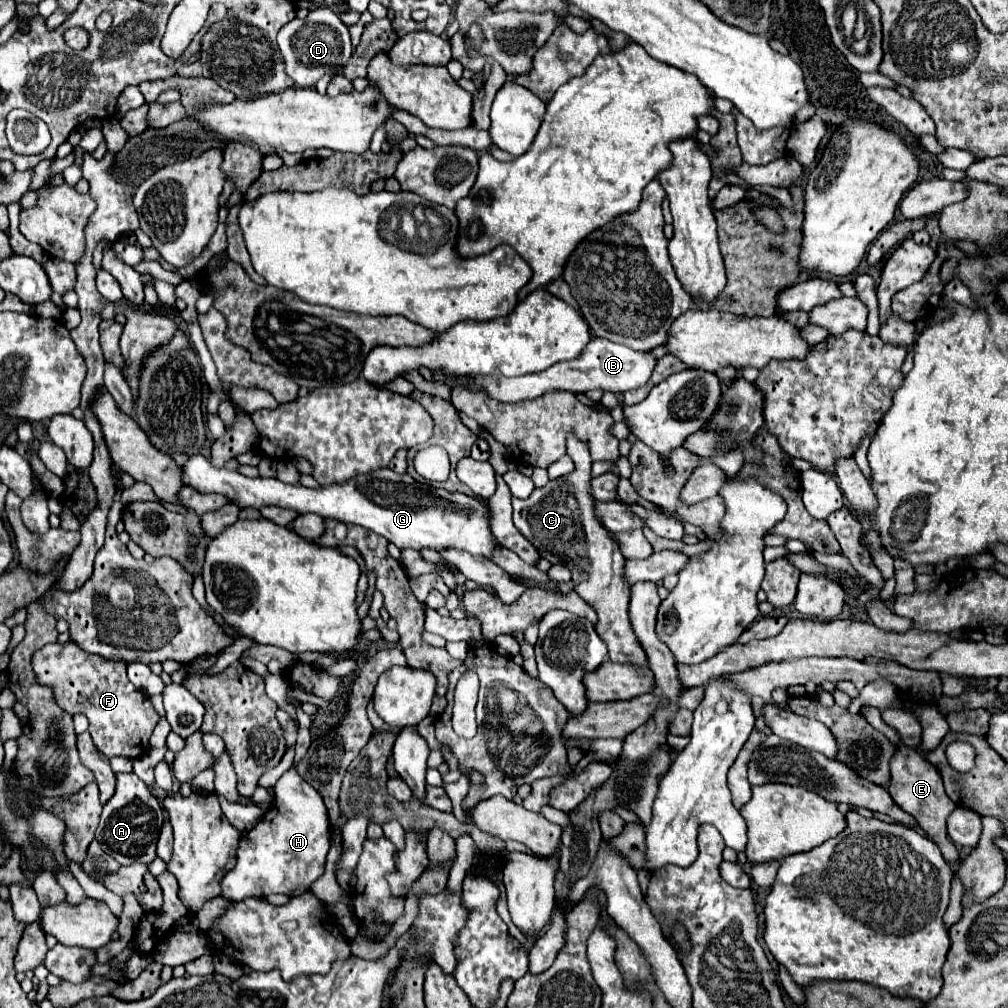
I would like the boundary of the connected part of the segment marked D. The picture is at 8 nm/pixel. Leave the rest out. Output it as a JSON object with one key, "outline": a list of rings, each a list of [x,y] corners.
{"outline":[[[317,7],[309,11],[305,19],[293,19],[283,25],[277,35],[277,45],[283,55],[285,73],[295,81],[297,87],[315,87],[323,75],[343,67],[353,55],[349,29],[331,7]]]}

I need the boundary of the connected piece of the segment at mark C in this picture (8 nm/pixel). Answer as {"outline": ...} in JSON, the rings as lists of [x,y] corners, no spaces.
{"outline":[[[567,433],[567,455],[573,459],[575,469],[559,479],[547,481],[545,487],[535,489],[533,495],[527,501],[513,499],[513,523],[521,531],[525,539],[529,539],[533,545],[537,545],[539,555],[551,561],[561,561],[571,569],[571,583],[573,591],[583,597],[599,615],[599,621],[595,625],[599,637],[609,647],[609,659],[613,663],[627,663],[641,669],[649,669],[649,661],[645,657],[643,647],[639,645],[639,639],[635,637],[635,631],[631,629],[631,619],[627,613],[629,595],[631,595],[631,583],[625,579],[625,557],[619,549],[619,543],[611,537],[607,529],[603,529],[603,523],[599,517],[595,517],[595,497],[591,497],[591,453],[587,451],[587,443],[579,441],[573,433]]]}

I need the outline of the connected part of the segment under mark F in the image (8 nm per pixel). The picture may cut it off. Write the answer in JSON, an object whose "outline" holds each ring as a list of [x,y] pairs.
{"outline":[[[51,643],[35,651],[31,661],[37,681],[53,689],[55,703],[67,713],[83,713],[89,719],[93,743],[105,757],[139,757],[149,749],[149,737],[159,721],[159,713],[129,679],[123,661],[105,661],[99,655],[87,653],[75,643]]]}

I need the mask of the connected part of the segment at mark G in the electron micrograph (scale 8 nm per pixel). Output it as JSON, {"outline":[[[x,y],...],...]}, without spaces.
{"outline":[[[193,455],[183,467],[183,485],[207,495],[225,495],[239,507],[263,509],[275,505],[281,509],[291,509],[299,515],[315,513],[323,519],[361,525],[377,535],[383,535],[399,549],[419,551],[429,547],[439,553],[453,547],[483,559],[491,559],[495,549],[501,549],[491,533],[491,509],[487,501],[431,487],[429,483],[419,483],[411,475],[399,475],[391,469],[377,469],[369,475],[359,475],[345,485],[309,489],[303,485],[287,485],[279,479],[249,479],[237,471],[211,465],[211,461],[203,455]]]}

